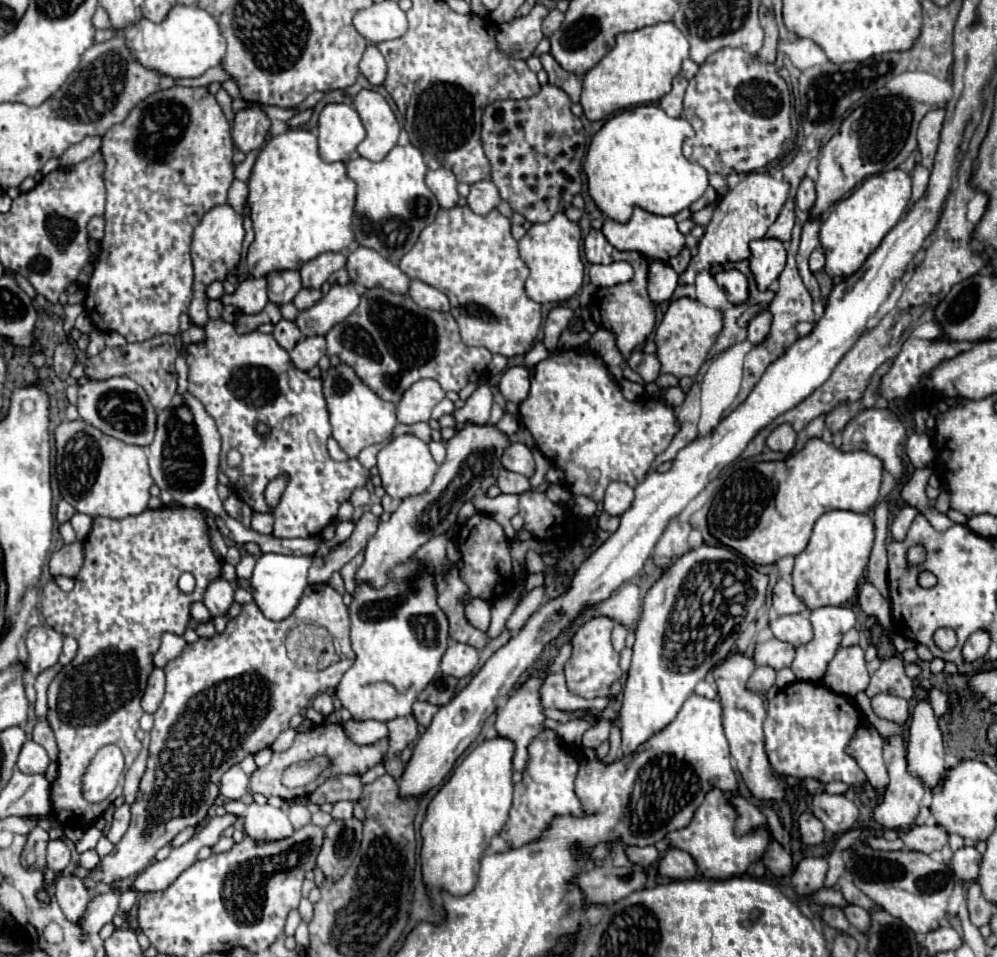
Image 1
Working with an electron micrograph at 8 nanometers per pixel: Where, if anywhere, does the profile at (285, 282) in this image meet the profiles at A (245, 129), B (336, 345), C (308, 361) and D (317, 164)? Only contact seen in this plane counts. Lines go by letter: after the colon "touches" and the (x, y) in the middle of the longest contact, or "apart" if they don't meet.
A: apart
B: apart
C: apart
D: touches (281, 270)

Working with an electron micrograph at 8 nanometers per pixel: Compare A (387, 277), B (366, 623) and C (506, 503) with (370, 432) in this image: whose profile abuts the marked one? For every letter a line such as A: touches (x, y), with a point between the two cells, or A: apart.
A: apart
B: apart
C: apart

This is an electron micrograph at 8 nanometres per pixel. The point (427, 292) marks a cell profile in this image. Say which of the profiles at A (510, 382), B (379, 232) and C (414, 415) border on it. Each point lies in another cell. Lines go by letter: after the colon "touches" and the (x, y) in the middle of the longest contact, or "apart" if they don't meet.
A: apart
B: apart
C: apart

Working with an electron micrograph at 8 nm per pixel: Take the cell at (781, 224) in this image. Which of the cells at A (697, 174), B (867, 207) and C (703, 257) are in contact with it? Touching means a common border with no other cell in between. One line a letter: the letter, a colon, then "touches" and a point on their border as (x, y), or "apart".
A: apart
B: apart
C: touches (777, 217)

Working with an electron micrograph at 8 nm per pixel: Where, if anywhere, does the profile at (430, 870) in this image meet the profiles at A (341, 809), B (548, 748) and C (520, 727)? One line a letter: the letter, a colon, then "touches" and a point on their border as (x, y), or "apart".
A: apart
B: touches (509, 810)
C: touches (514, 750)

